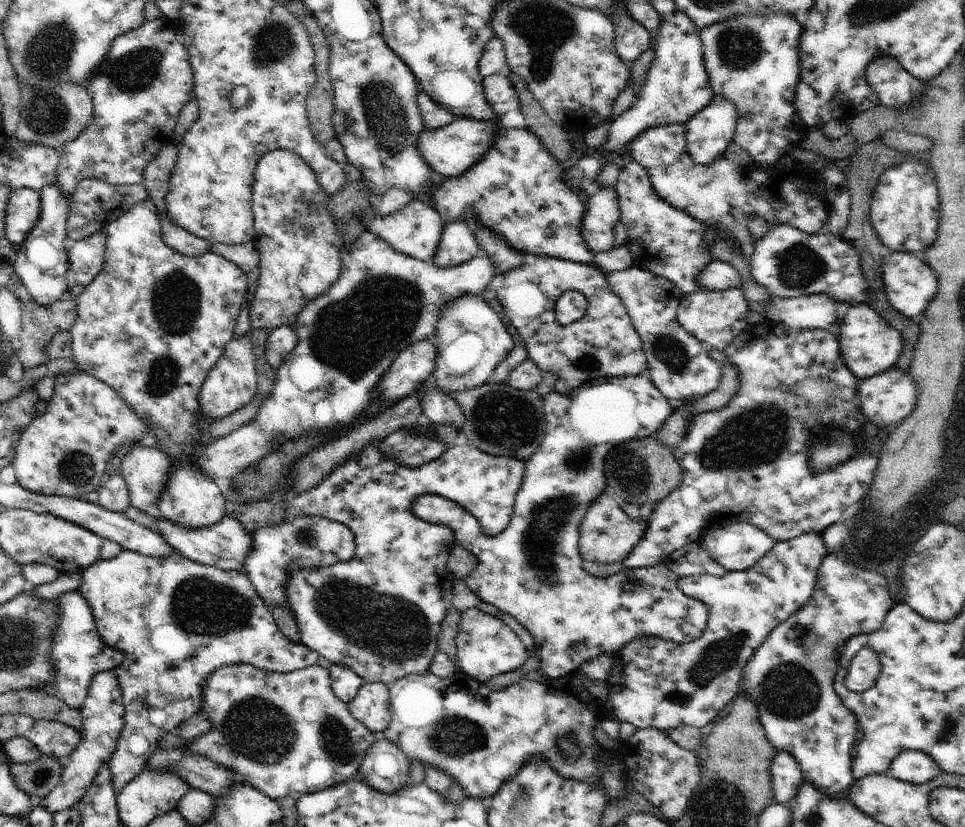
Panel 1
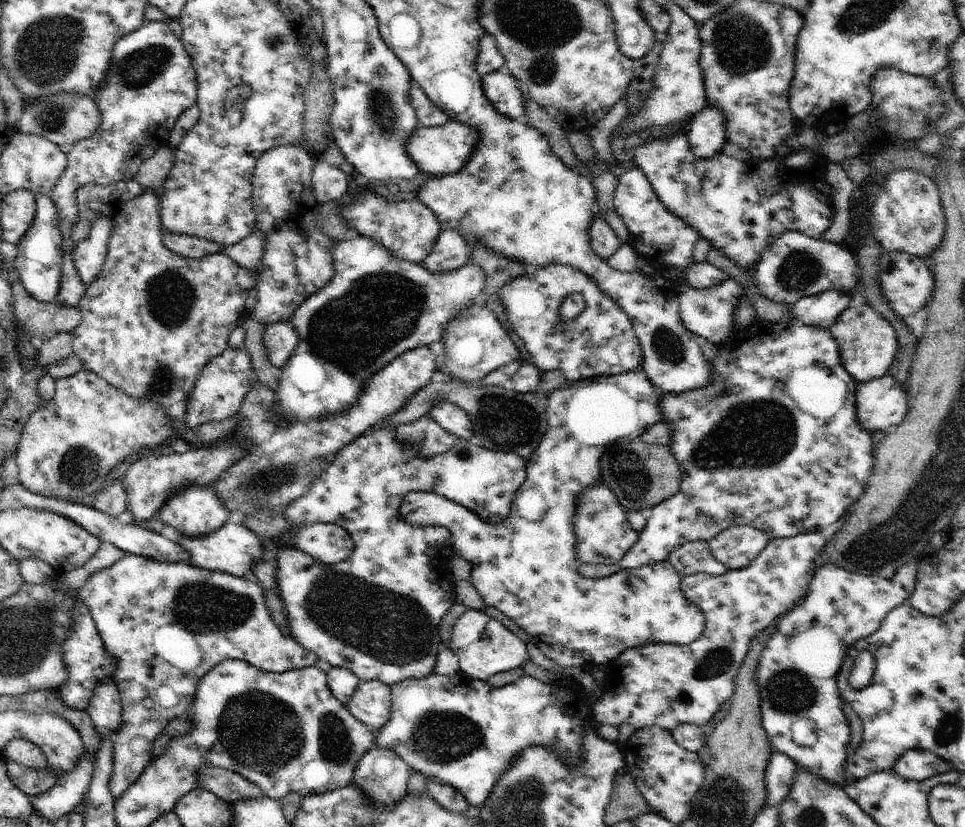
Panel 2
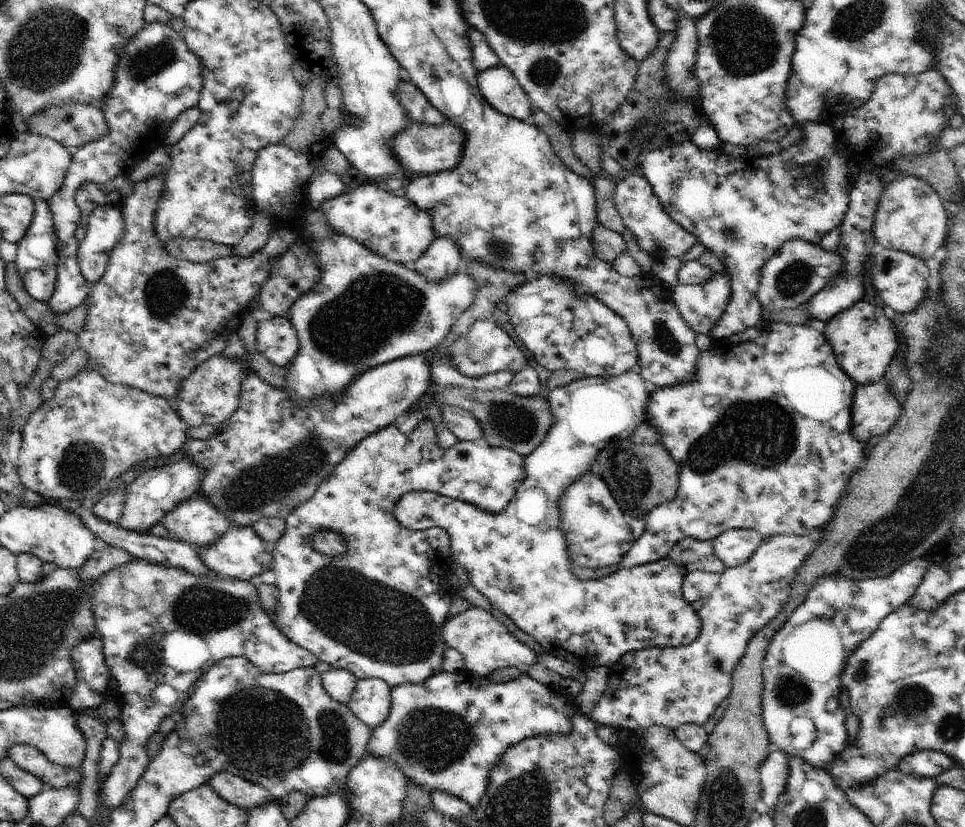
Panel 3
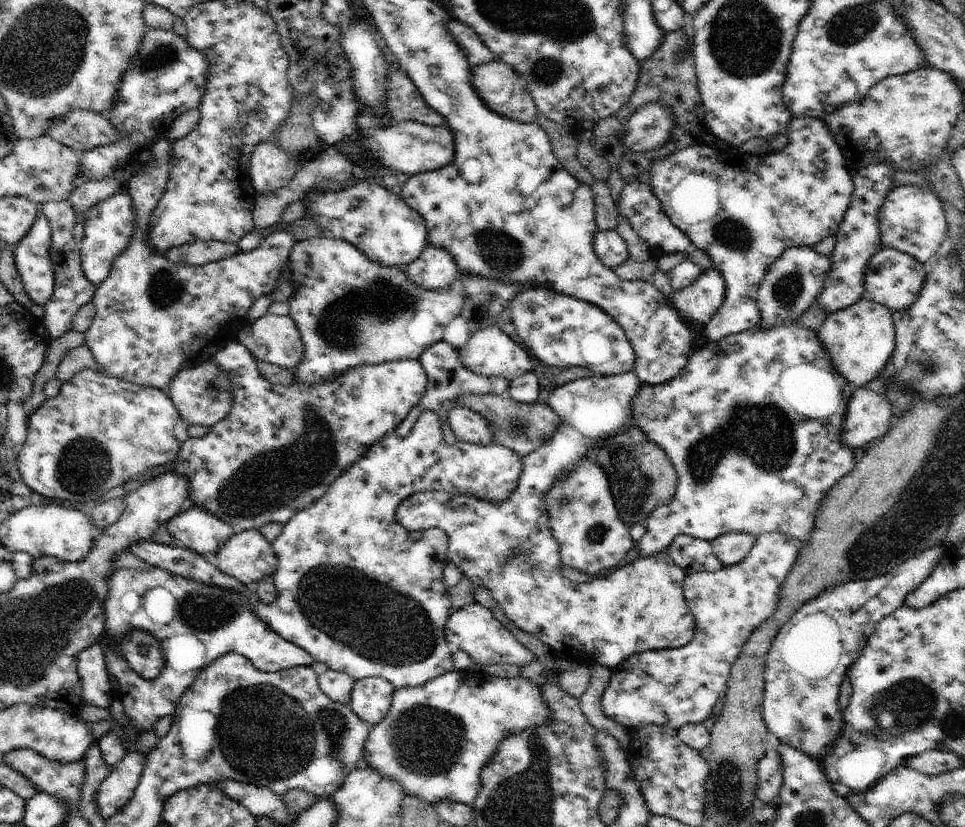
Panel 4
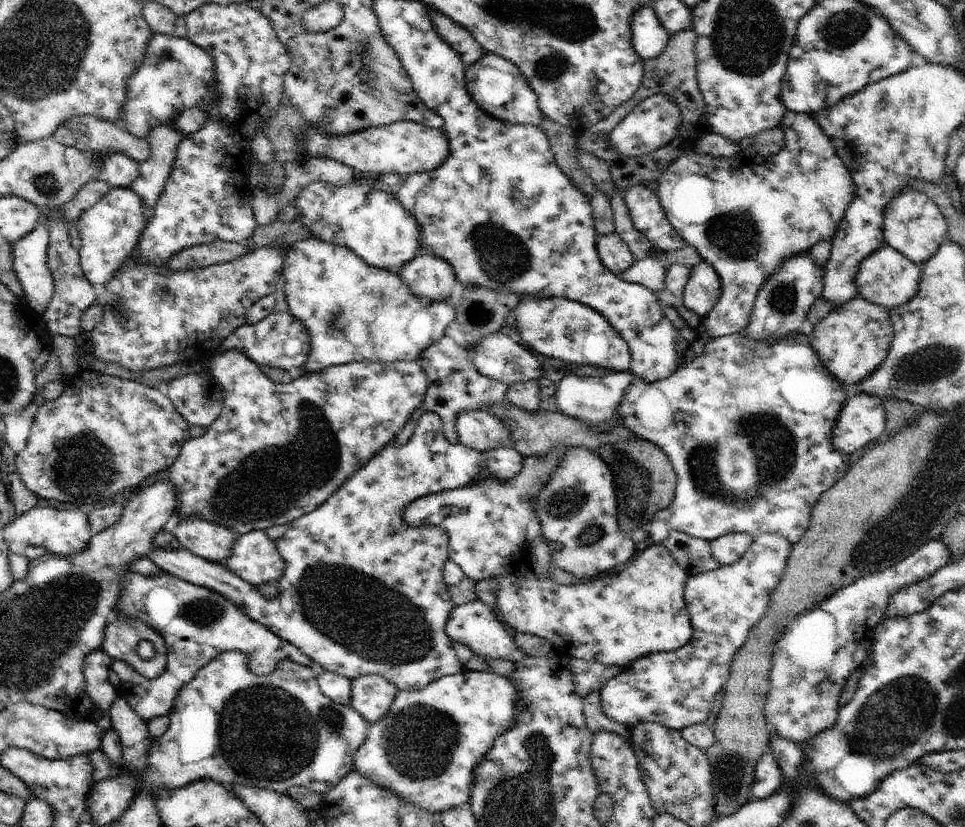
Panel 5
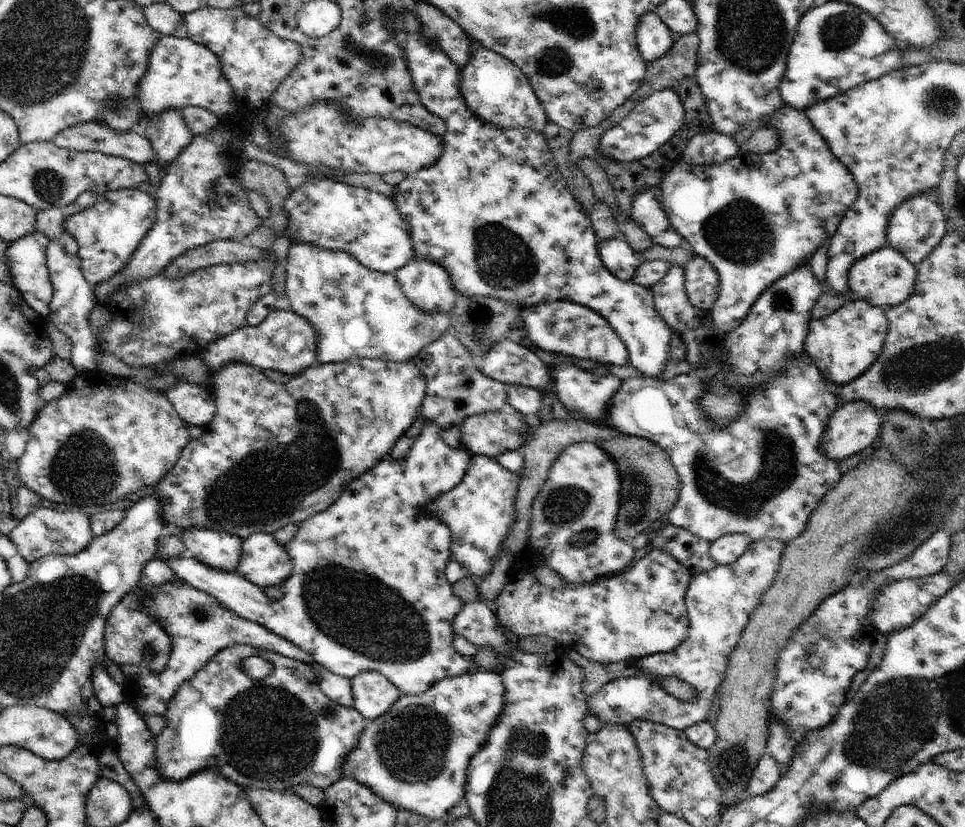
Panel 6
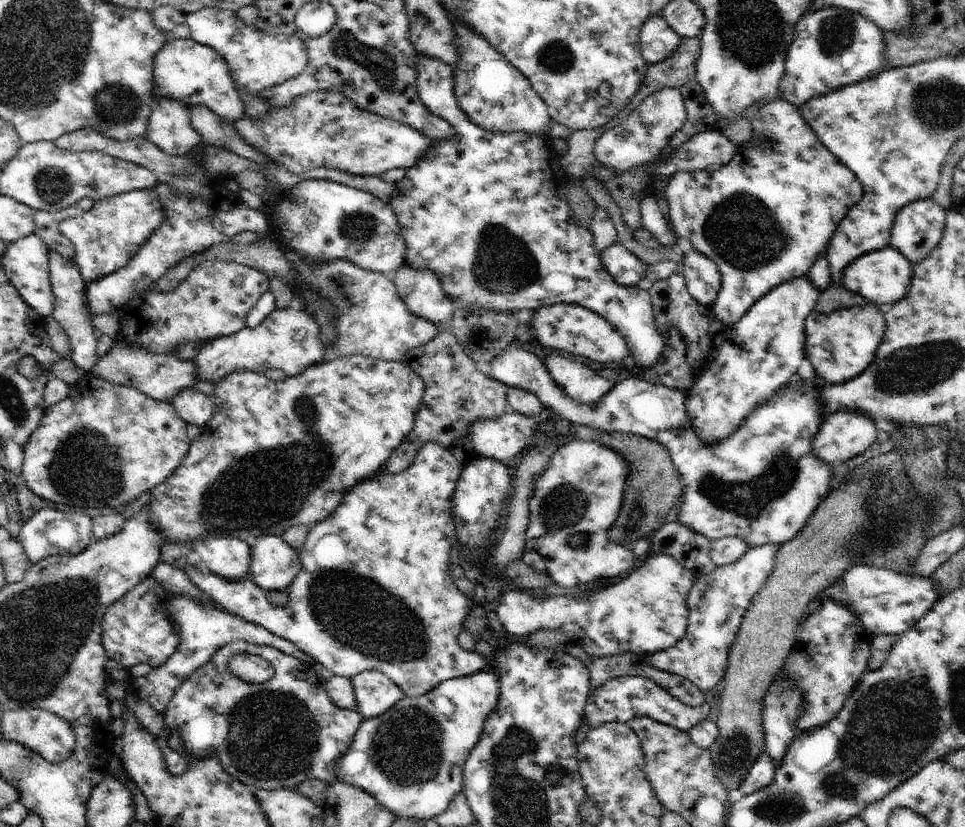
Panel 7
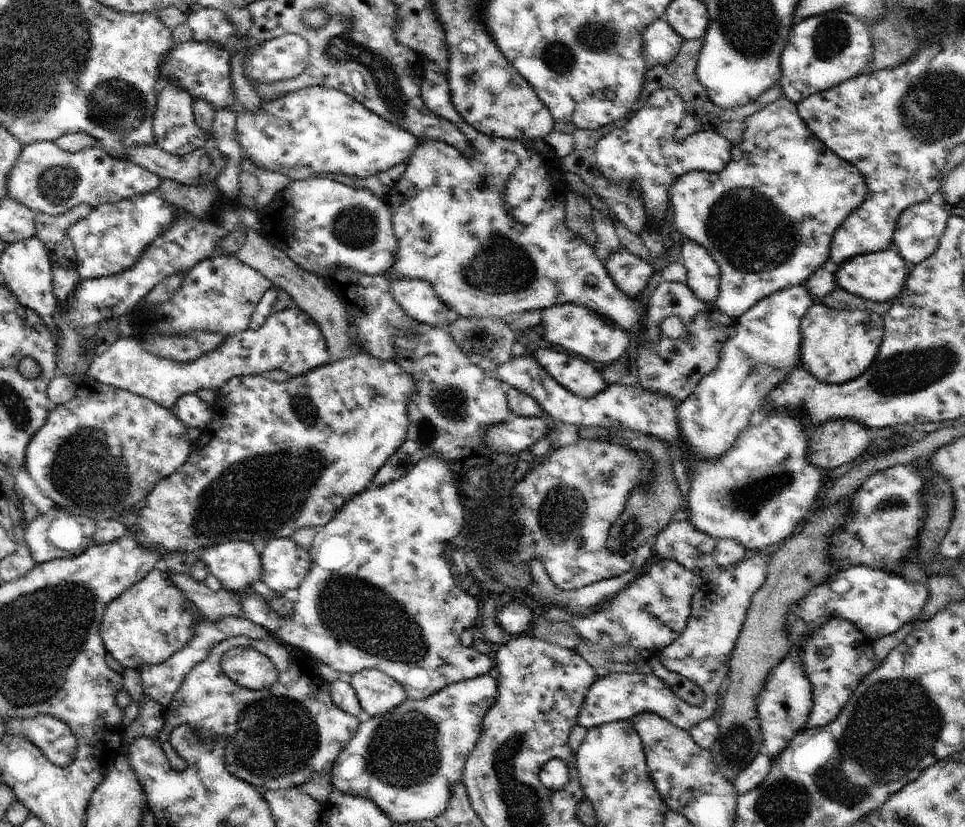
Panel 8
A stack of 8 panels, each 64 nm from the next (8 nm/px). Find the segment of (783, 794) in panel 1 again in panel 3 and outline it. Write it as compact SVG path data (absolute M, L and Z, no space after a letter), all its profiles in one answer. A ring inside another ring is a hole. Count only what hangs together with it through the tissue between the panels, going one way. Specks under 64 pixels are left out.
M774 751L760 765L761 808L771 811L786 788L789 775L788 756L785 752Z

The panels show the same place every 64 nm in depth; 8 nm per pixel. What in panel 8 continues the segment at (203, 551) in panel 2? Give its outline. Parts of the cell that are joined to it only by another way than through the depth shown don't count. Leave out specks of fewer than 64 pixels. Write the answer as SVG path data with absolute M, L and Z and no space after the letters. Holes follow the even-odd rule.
M270 539L266 542L266 547L261 553L261 563L263 564L263 573L260 580L260 588L270 591L288 591L297 589L305 576L311 569L311 556L308 550L304 550L293 539Z

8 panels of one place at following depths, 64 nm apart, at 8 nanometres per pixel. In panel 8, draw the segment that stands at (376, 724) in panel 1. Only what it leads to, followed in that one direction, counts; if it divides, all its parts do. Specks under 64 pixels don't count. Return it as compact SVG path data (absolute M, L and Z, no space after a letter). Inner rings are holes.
M364 669L350 675L360 706L371 717L386 714L408 699L404 687L378 669Z

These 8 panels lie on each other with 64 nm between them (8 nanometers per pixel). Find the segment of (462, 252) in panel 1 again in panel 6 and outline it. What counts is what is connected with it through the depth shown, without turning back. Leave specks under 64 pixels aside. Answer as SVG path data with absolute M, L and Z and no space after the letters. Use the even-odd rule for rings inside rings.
M412 257L393 274L399 280L404 296L424 314L450 313L453 309L458 294L452 286L447 270L444 270L439 264Z

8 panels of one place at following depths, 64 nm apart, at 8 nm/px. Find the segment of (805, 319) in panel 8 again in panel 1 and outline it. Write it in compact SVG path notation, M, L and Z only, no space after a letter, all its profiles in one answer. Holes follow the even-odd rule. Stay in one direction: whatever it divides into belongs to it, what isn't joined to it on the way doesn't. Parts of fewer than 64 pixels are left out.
M867 301L860 305L851 306L848 314L839 322L840 334L836 336L840 344L842 359L846 367L860 382L876 374L882 374L898 362L902 348L904 348L900 332L893 328L882 316L879 316L868 305Z

